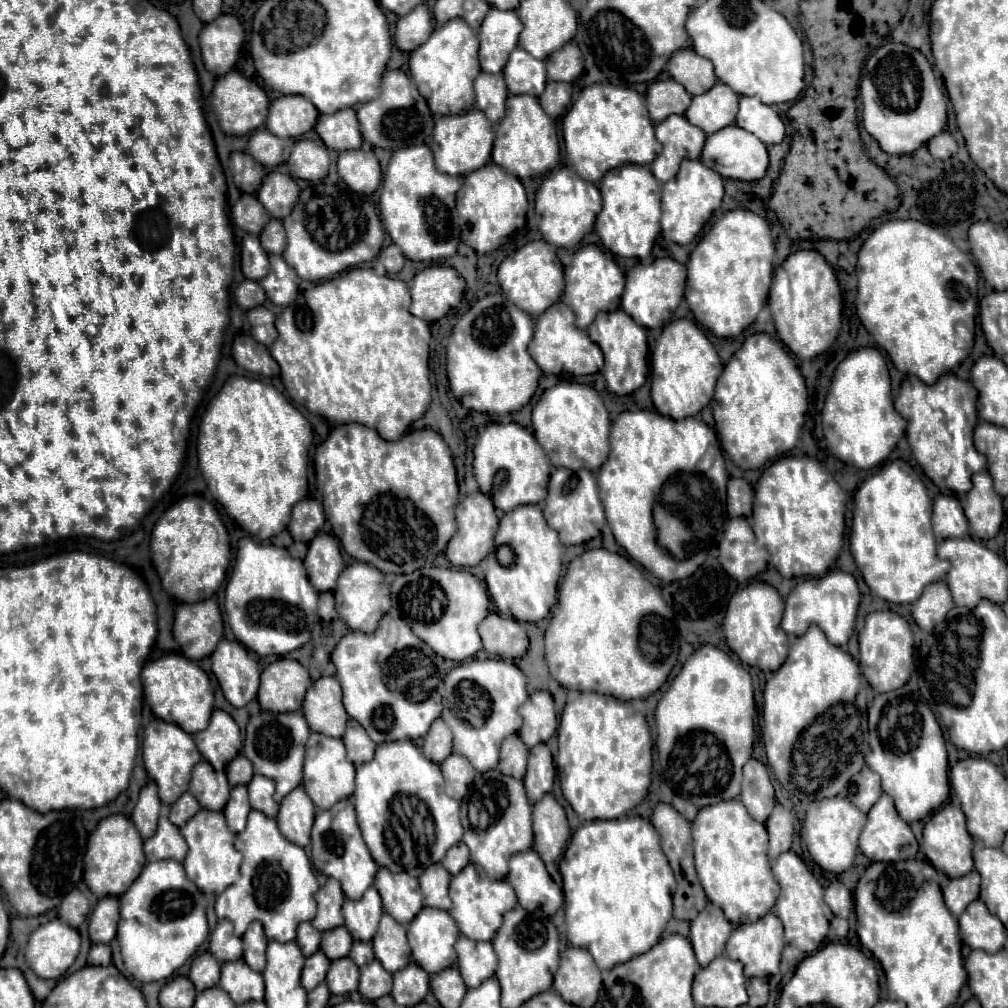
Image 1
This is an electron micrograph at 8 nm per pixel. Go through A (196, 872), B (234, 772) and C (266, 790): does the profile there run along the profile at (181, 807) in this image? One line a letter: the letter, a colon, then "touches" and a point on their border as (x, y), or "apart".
A: touches (190, 817)
B: apart
C: apart

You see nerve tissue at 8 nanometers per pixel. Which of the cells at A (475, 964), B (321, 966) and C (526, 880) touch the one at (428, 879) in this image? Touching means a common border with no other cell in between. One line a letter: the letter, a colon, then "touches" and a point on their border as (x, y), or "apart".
A: apart
B: apart
C: apart

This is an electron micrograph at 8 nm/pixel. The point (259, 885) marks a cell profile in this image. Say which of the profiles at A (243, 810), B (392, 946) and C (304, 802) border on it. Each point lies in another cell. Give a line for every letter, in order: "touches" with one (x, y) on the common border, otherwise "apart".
A: touches (245, 823)
B: apart
C: touches (286, 838)

